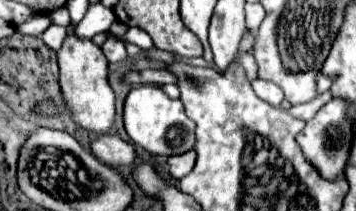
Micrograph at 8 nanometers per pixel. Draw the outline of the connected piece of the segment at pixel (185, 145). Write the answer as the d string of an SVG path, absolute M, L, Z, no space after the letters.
M157 85L133 87L125 101L125 129L131 141L151 155L181 155L195 147L195 125L185 115L179 99L169 99Z

